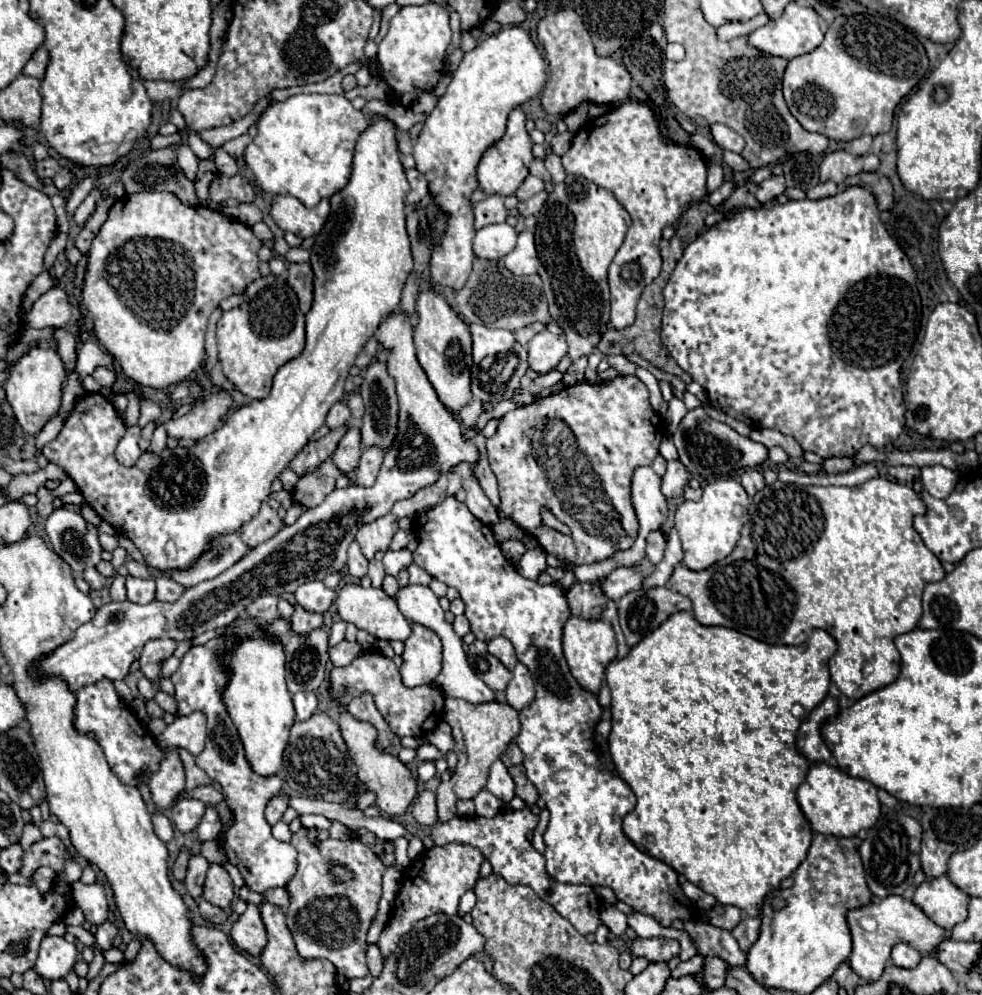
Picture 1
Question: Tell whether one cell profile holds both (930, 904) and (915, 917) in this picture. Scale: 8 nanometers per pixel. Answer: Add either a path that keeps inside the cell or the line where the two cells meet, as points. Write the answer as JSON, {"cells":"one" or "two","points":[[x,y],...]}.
{"cells":"two","points":[[910,898],[913,904],[919,906],[937,926],[950,931]]}

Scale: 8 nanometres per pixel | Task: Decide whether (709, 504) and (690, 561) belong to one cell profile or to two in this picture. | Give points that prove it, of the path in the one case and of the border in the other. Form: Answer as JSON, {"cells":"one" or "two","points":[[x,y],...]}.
{"cells":"one","points":[[701,564]]}

